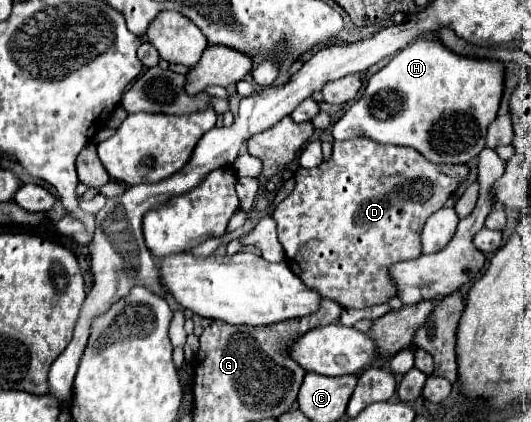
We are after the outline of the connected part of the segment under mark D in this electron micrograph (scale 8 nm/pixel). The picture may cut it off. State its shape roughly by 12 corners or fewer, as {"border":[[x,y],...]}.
{"border":[[334,142],[272,214],[286,264],[344,308],[388,268],[464,164]]}

